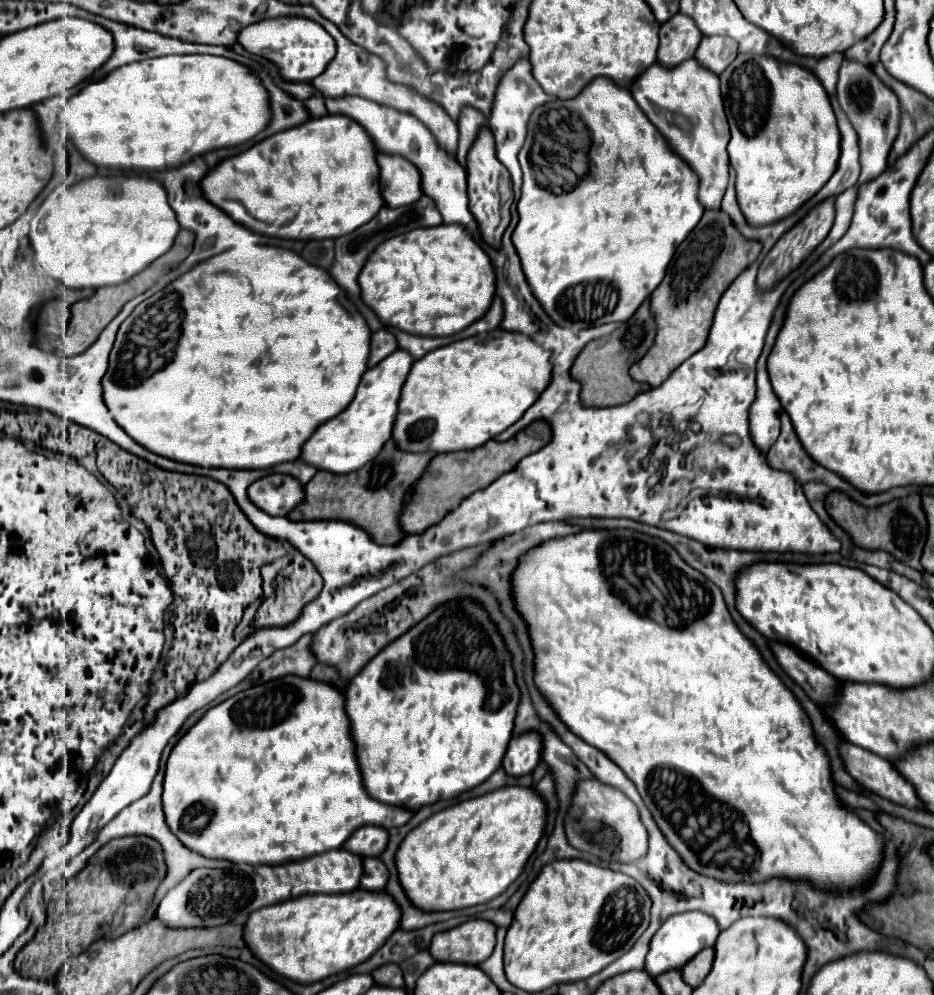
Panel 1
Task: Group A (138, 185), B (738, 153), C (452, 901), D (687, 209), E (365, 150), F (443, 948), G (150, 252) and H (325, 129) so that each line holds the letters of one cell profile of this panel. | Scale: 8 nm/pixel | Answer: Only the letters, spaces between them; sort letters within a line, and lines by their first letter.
A G
B
C
D
E H
F

